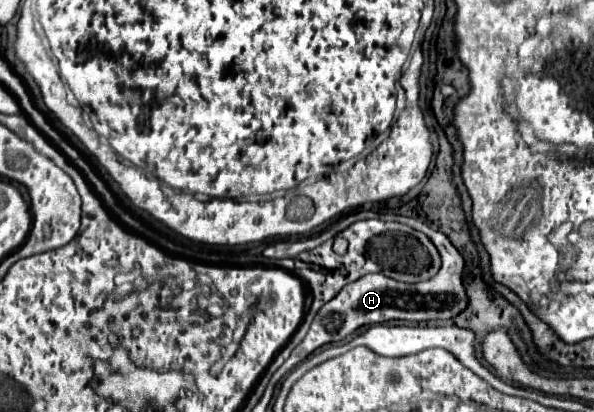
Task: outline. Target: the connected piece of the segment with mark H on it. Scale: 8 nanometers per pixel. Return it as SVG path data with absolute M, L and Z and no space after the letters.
M393 215L393 221L405 223L413 229L425 233L435 243L435 247L439 249L439 253L443 257L443 269L437 273L437 277L433 277L431 281L423 281L423 283L399 283L399 281L393 281L385 275L365 275L365 277L357 279L355 283L345 285L331 301L327 301L319 309L319 313L315 315L315 319L311 323L307 337L303 339L301 345L295 347L293 355L283 363L283 367L279 369L275 379L281 379L291 367L295 367L299 361L303 361L307 355L311 355L321 345L327 345L333 341L343 341L347 335L351 335L353 331L357 331L363 325L385 323L385 321L413 321L413 323L445 321L445 319L457 317L457 313L467 309L469 299L467 299L467 291L463 285L465 261L463 261L461 253L449 241L449 237L431 229L429 225L425 225L419 219Z

